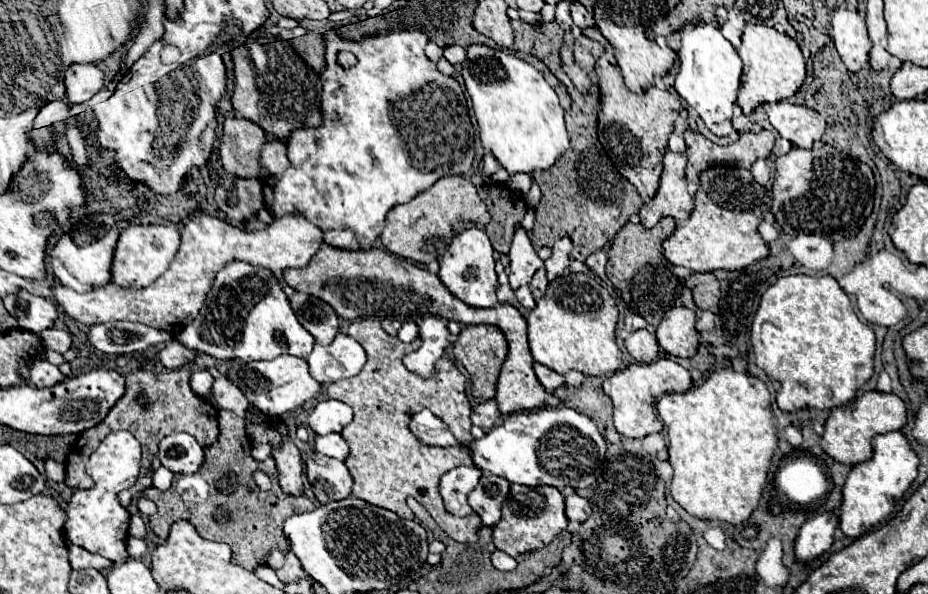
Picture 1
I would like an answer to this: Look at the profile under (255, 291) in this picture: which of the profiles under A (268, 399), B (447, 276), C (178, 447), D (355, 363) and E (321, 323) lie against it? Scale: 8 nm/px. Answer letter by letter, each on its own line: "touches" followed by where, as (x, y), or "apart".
A: touches (273, 358)
B: apart
C: apart
D: touches (311, 350)
E: touches (300, 322)

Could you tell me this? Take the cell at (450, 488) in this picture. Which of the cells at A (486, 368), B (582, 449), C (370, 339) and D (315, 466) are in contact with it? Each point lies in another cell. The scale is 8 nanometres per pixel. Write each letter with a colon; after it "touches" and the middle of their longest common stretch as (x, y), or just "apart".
A: apart
B: touches (477, 466)
C: touches (442, 496)
D: apart

